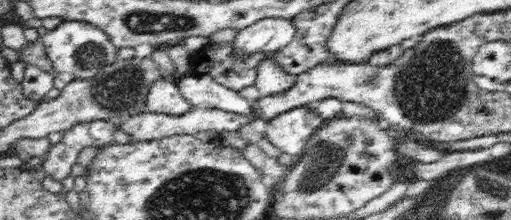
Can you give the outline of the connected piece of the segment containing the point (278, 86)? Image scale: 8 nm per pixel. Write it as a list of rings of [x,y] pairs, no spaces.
[[[266,55],[258,61],[255,86],[261,96],[272,96],[288,90],[295,83],[296,78],[297,75],[288,73],[274,57]]]

